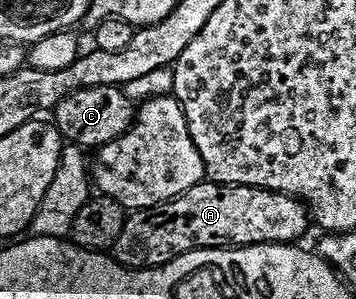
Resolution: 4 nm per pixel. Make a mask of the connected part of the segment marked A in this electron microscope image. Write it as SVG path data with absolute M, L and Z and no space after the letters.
M204 182L151 208L132 211L113 246L113 255L128 268L169 262L194 248L230 248L244 244L290 244L307 228L309 209L304 201L248 184Z

